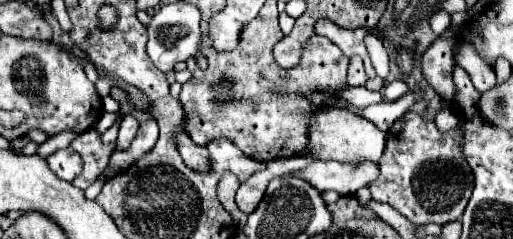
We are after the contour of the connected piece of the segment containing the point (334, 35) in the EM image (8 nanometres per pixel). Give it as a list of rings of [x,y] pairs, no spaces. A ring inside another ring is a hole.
[[[319,20],[319,22],[315,24],[315,32],[317,32],[319,36],[327,36],[333,44],[337,44],[347,58],[361,56],[361,60],[363,60],[363,64],[365,64],[367,76],[375,76],[375,68],[373,68],[373,64],[371,64],[371,60],[369,60],[369,54],[367,54],[367,48],[365,48],[365,42],[363,42],[363,40],[365,40],[365,36],[367,36],[369,32],[373,32],[377,38],[381,38],[379,28],[343,30],[343,28],[335,26],[331,20],[329,20],[329,22],[327,22],[327,20]]]

